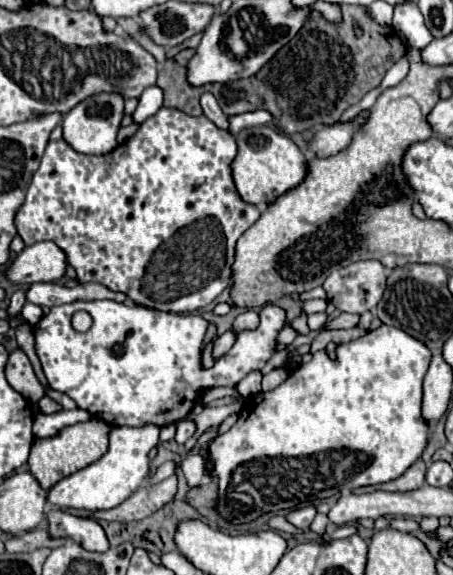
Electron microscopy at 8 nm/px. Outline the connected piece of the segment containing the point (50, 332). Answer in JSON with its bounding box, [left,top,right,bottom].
[35,300,285,426]

